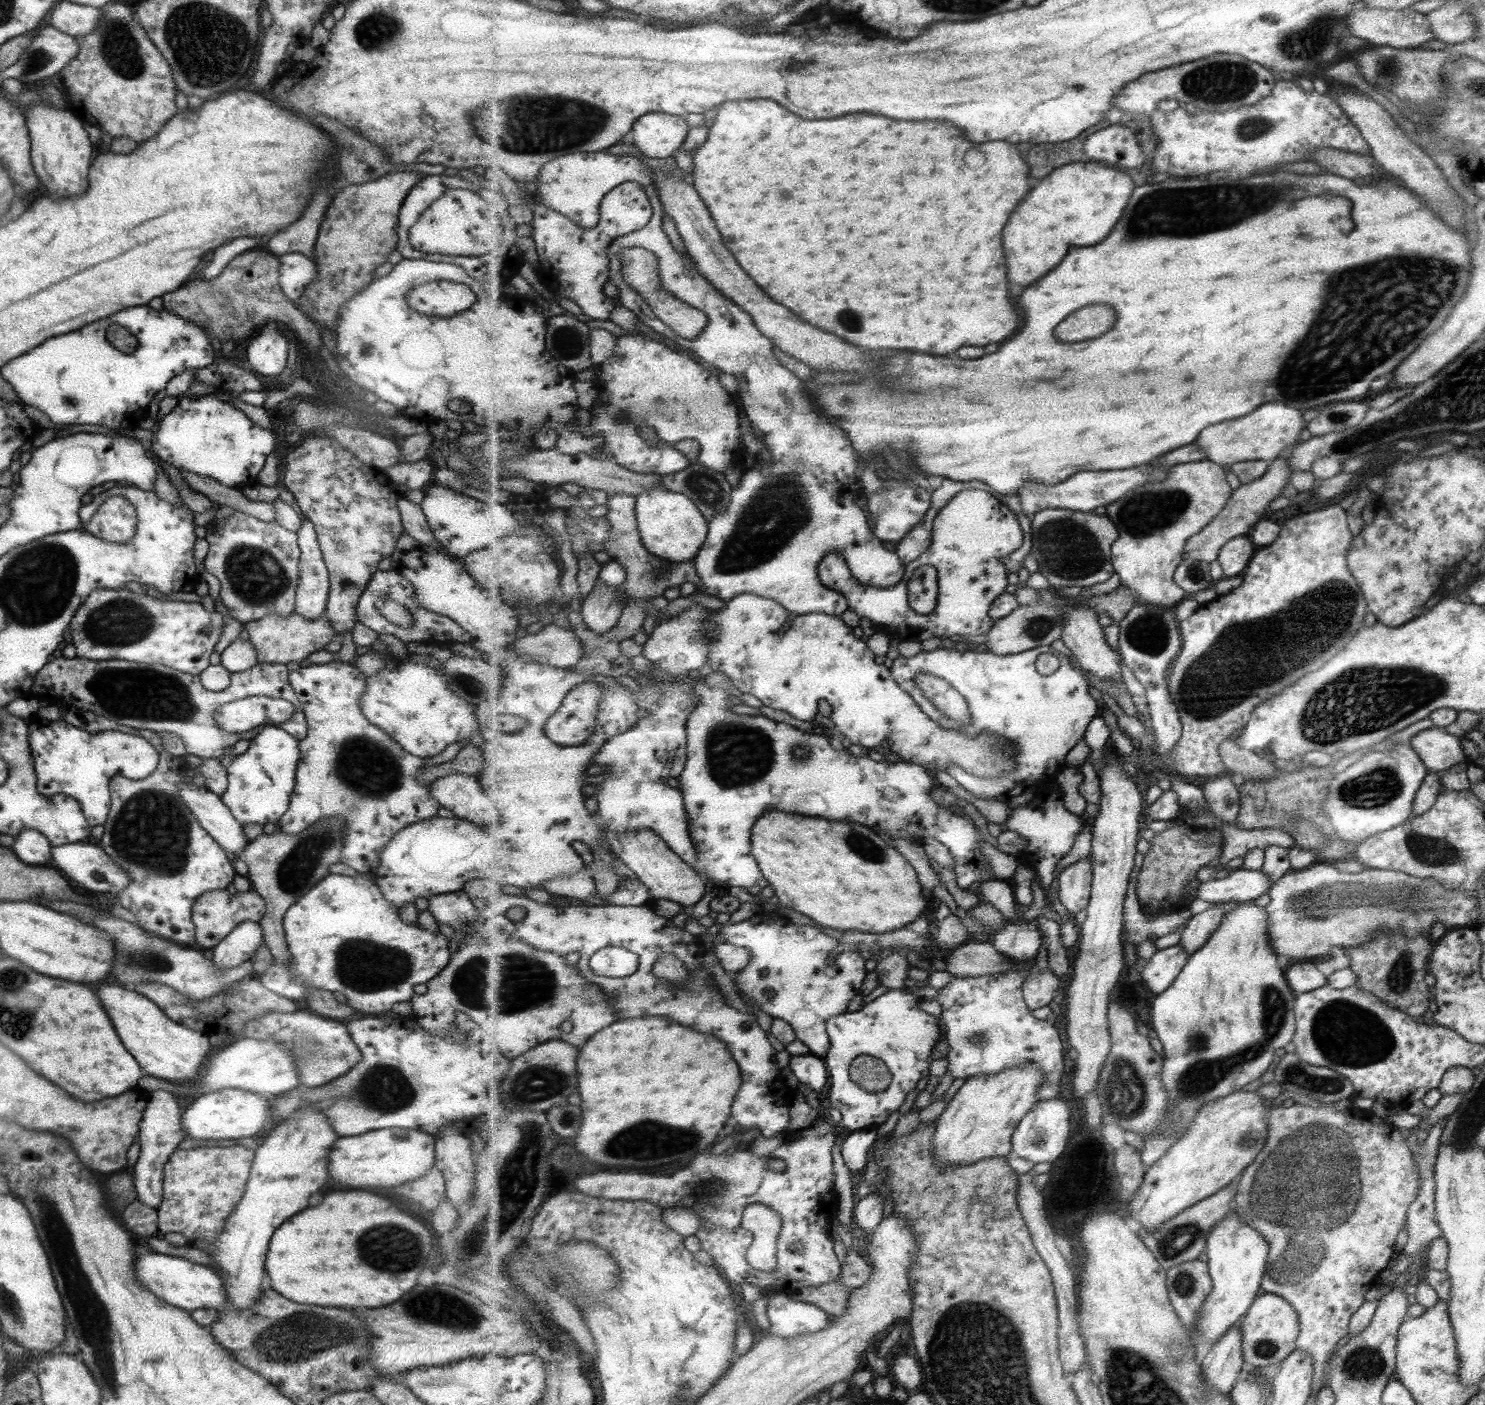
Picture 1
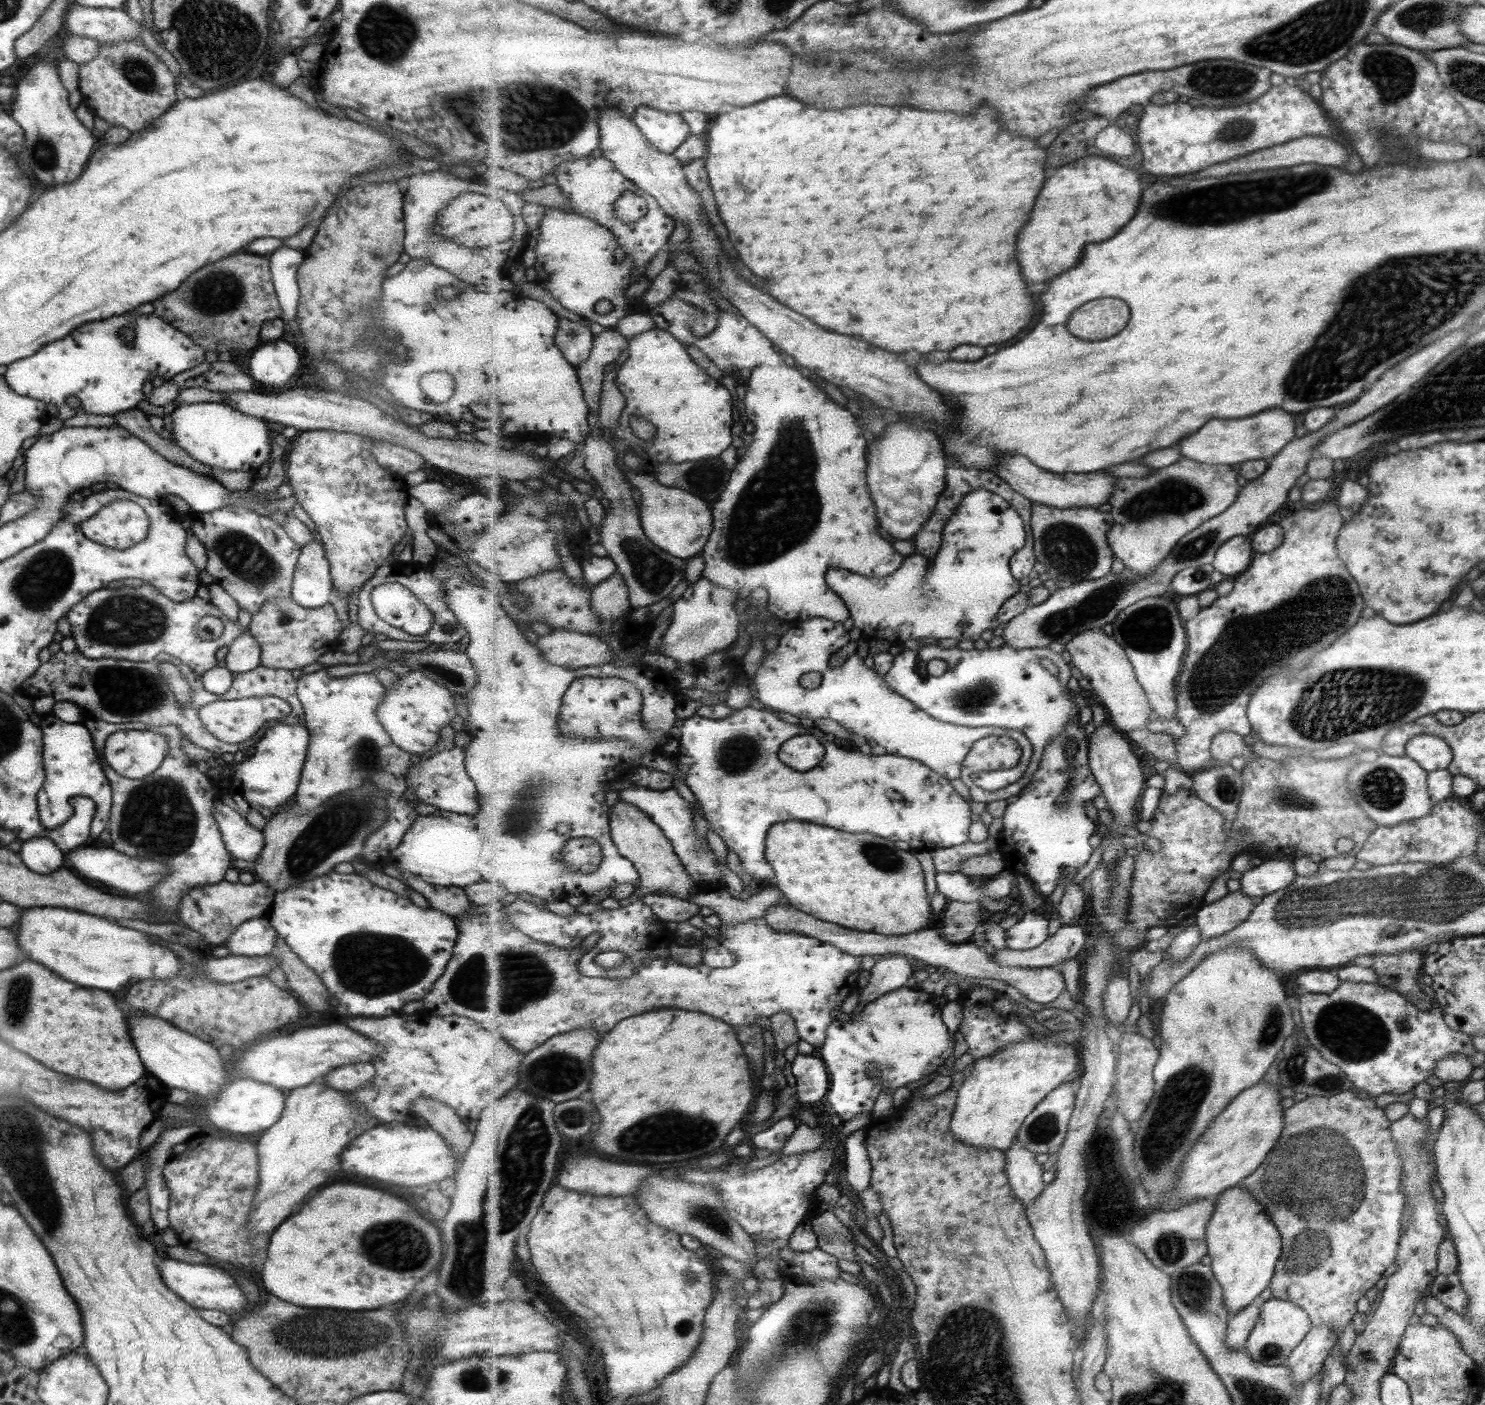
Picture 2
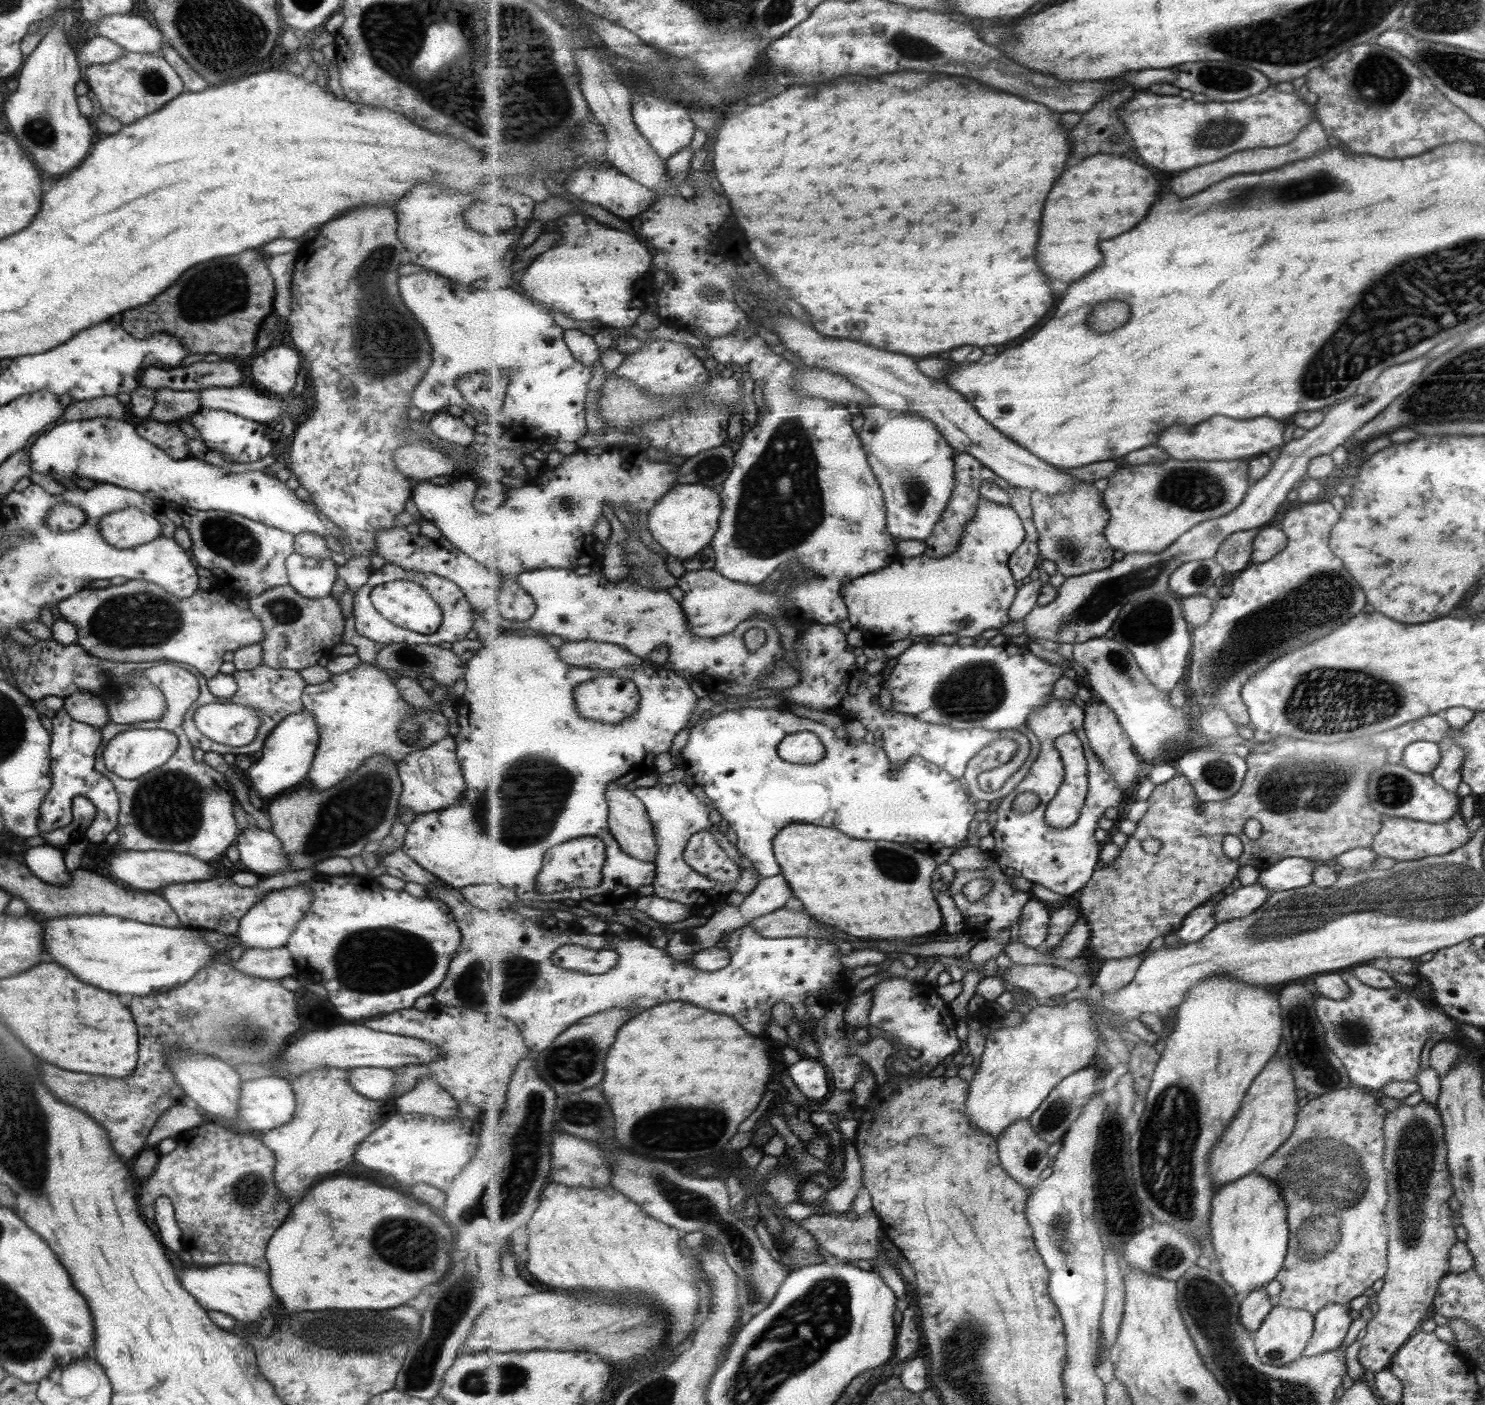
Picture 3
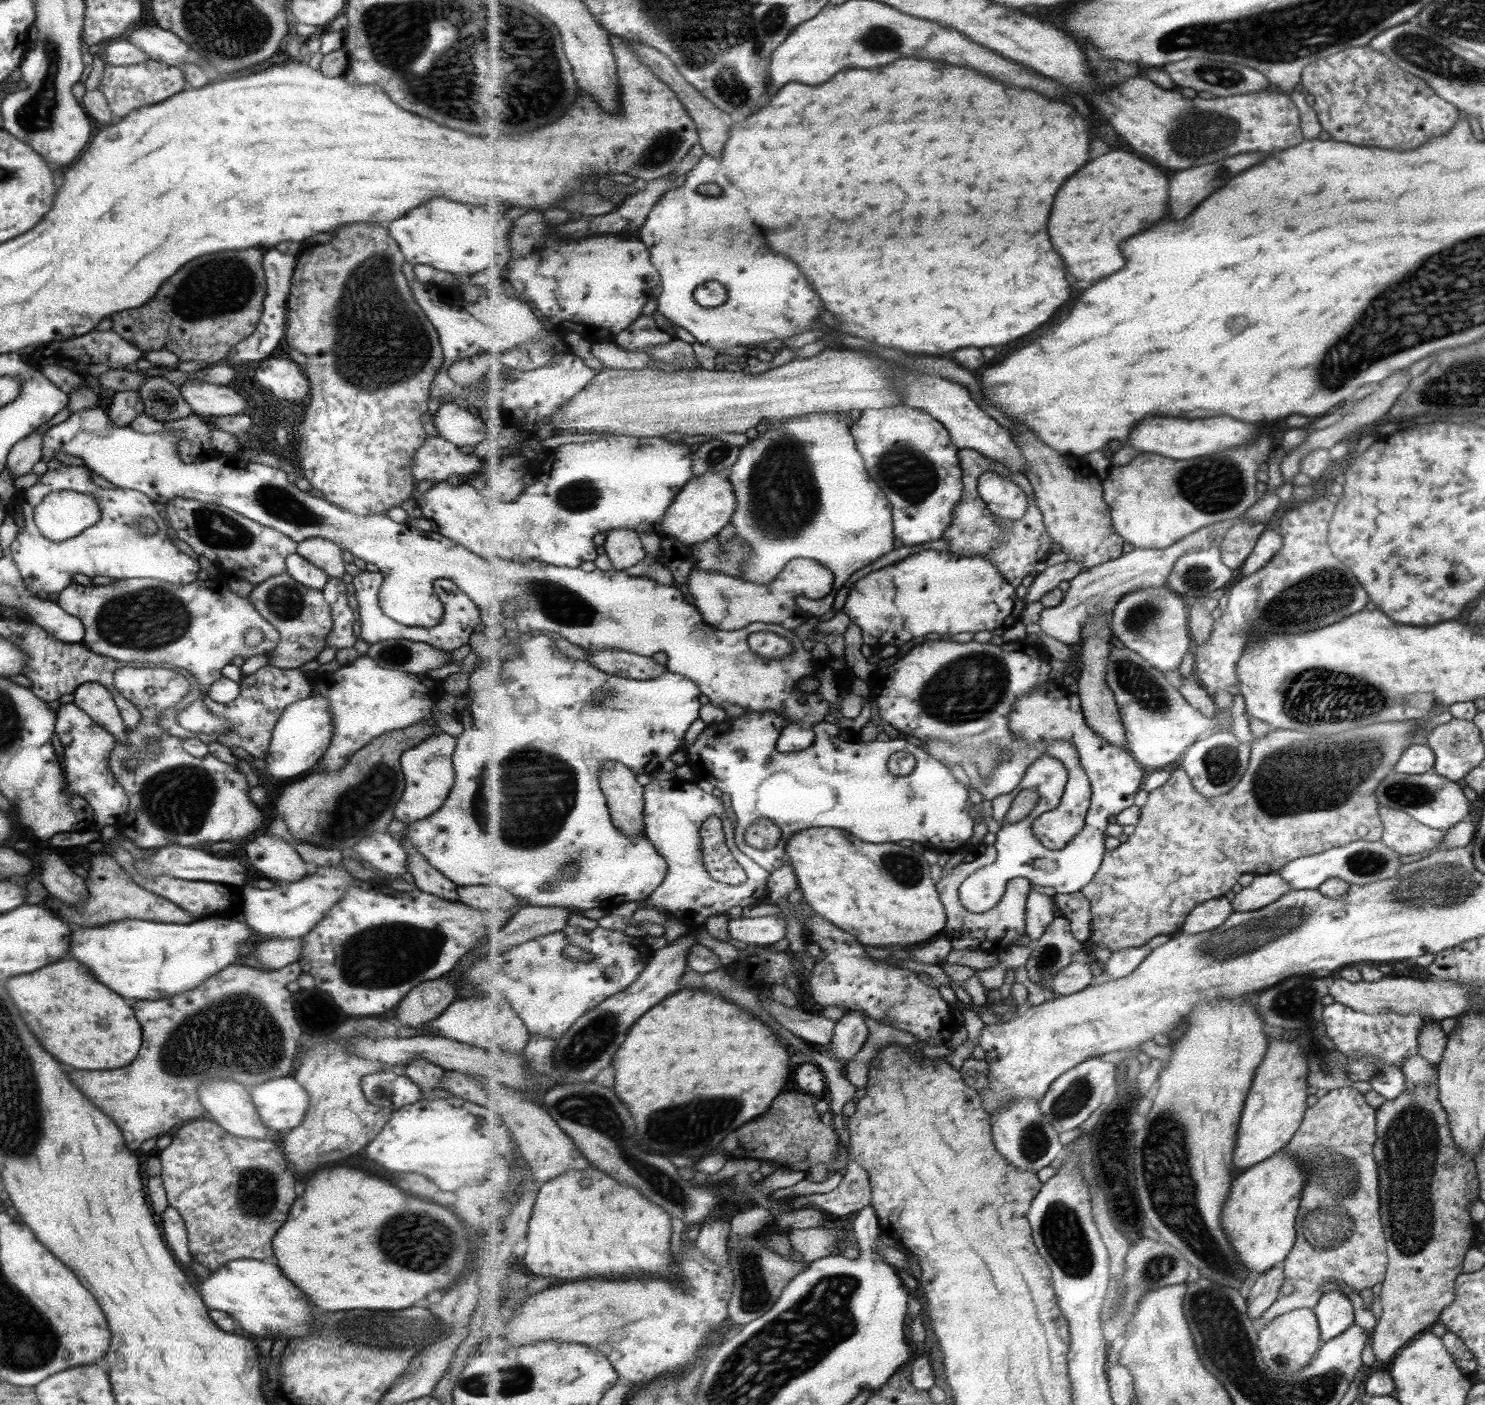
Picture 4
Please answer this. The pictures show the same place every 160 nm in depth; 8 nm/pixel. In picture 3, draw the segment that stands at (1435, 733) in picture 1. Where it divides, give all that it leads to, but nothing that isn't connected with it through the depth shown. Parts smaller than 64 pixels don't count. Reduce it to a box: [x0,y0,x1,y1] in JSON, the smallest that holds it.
[1400,741,1441,774]

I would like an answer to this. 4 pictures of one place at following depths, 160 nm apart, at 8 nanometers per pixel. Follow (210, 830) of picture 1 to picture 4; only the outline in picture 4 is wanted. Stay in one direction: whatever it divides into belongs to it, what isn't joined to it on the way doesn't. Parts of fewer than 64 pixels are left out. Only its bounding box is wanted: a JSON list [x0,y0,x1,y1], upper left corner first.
[243,834,307,883]

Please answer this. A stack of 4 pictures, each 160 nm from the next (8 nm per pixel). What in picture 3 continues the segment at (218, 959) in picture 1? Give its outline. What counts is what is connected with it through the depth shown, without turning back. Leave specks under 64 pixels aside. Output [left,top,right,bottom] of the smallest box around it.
[235,887,312,949]

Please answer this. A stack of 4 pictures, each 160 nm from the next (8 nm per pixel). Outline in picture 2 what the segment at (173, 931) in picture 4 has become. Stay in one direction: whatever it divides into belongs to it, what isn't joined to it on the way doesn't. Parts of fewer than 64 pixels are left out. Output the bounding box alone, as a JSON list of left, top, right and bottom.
[17,907,182,990]

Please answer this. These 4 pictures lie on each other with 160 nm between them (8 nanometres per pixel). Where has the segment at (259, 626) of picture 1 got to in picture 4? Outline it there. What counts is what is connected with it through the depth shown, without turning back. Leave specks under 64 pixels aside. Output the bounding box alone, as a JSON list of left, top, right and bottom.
[248,571,331,669]

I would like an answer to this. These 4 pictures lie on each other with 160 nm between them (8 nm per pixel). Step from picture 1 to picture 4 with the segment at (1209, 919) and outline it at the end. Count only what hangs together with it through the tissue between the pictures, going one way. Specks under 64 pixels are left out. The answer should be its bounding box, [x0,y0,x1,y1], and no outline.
[1232,873,1290,912]

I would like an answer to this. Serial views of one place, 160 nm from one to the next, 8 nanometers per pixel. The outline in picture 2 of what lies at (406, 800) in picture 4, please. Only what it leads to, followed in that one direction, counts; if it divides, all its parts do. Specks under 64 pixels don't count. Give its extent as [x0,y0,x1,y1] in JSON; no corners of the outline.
[404,742,478,815]

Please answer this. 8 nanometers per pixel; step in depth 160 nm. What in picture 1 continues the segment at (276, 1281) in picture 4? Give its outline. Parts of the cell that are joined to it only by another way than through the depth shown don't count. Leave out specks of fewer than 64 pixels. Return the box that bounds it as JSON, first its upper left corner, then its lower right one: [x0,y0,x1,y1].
[135,1254,227,1311]

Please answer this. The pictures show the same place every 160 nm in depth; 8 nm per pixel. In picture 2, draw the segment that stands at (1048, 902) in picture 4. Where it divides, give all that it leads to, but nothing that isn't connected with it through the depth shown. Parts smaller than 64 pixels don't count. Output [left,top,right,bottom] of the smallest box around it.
[1006,910,1054,949]

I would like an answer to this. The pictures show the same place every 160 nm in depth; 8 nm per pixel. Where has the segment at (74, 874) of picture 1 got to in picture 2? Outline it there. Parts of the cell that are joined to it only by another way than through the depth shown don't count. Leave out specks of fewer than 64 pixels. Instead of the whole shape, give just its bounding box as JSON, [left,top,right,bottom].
[65,846,168,894]

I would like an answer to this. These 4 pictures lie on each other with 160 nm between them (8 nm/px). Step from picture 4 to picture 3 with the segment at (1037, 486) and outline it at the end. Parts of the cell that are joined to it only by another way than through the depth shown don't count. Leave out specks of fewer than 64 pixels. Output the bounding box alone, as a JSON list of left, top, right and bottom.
[1032,480,1115,577]

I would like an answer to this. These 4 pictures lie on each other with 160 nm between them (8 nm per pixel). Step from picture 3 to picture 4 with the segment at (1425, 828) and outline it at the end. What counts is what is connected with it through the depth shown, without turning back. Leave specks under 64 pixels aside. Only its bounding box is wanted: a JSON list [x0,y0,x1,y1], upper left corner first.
[1378,804,1446,856]

